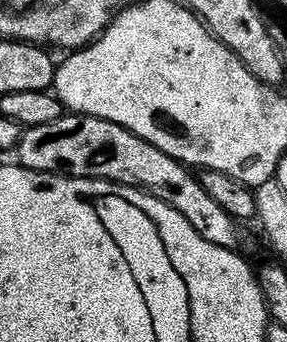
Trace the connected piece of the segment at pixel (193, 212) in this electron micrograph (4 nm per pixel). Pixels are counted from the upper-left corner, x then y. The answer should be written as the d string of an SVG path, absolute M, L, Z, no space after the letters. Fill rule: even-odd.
M62 114L55 122L47 122L47 126L24 129L17 140L16 154L16 163L36 172L110 180L123 186L140 188L142 192L179 210L179 214L191 222L195 234L199 234L199 238L207 238L207 242L215 242L215 246L243 250L249 242L248 234L240 228L242 225L203 190L196 175L186 165L171 158L171 154L163 154L159 146L151 146L151 142L110 120L98 116Z

